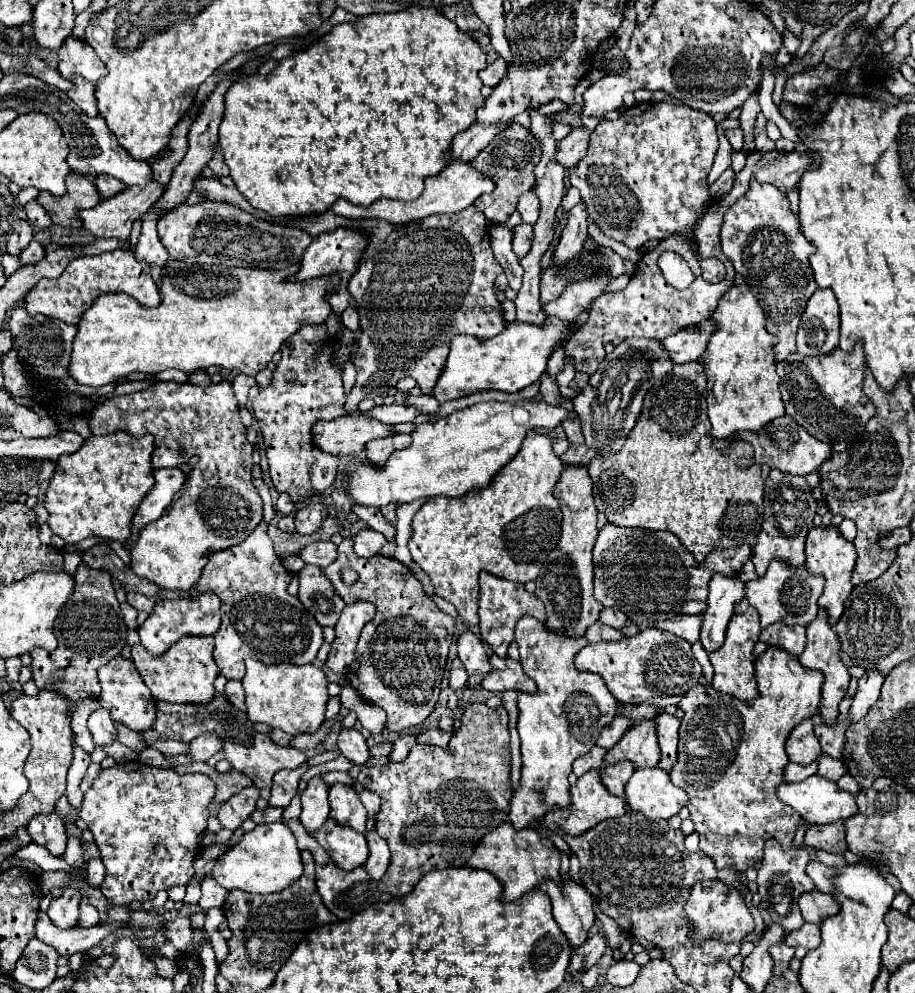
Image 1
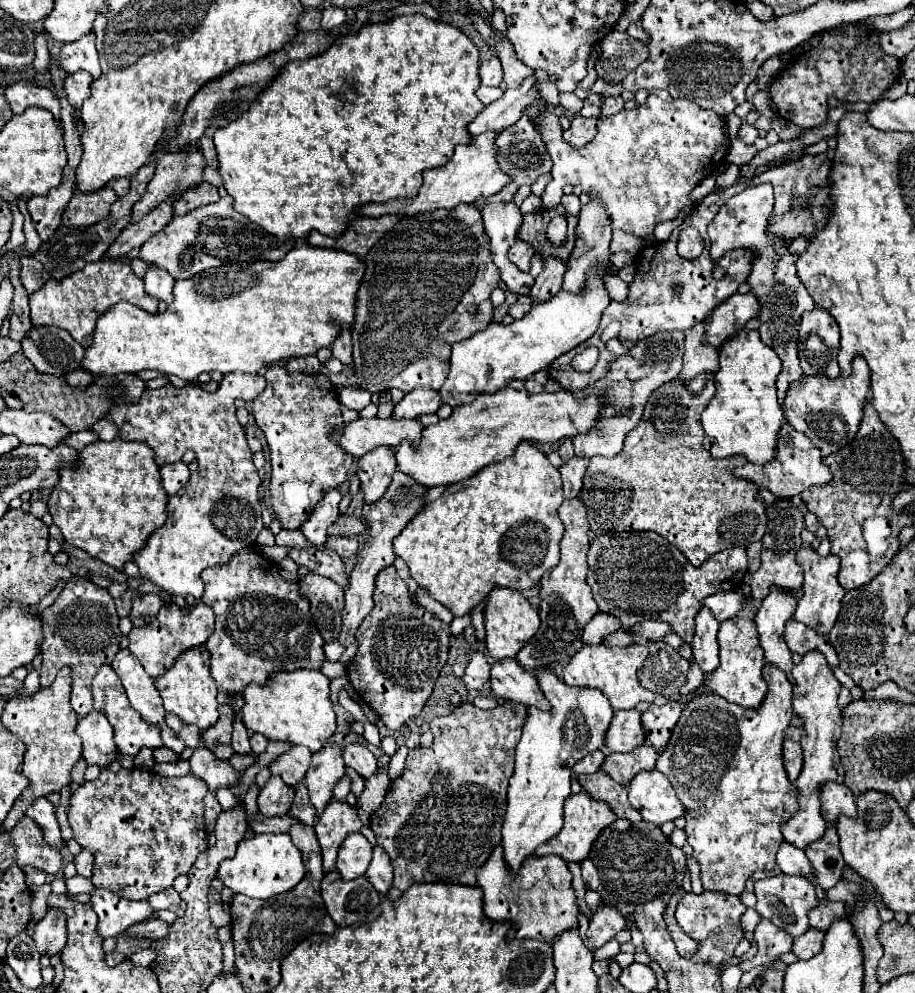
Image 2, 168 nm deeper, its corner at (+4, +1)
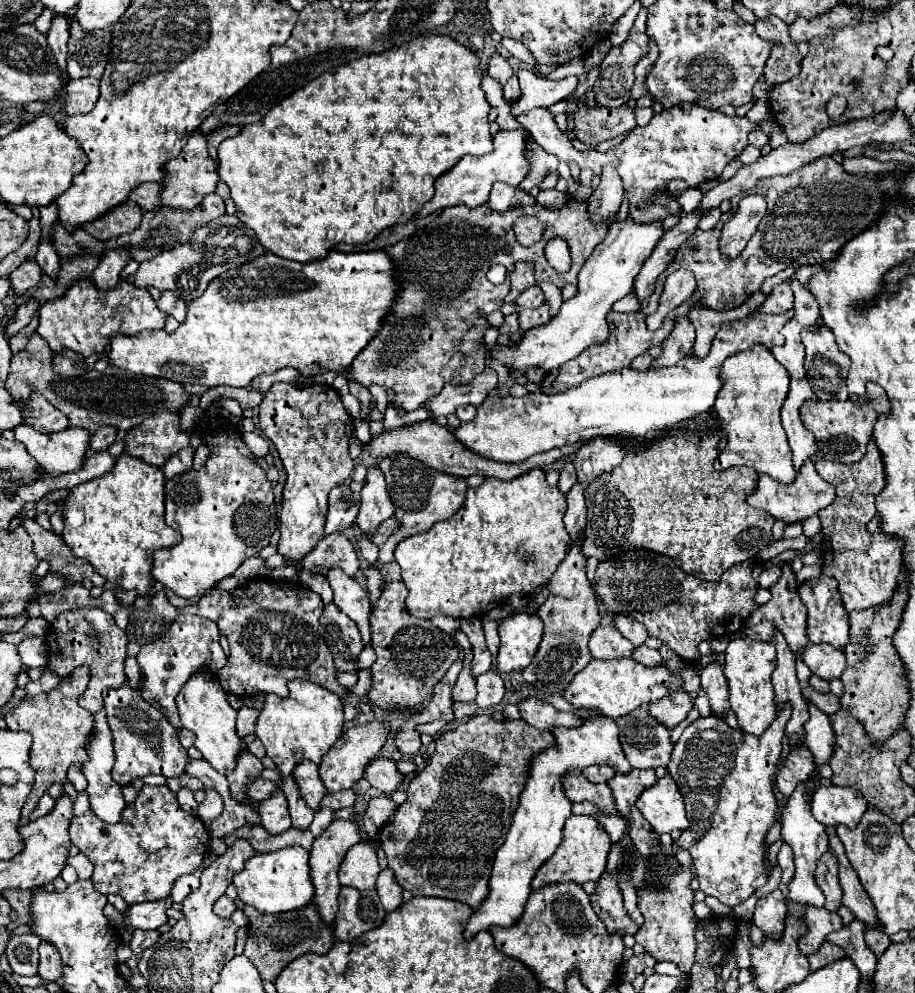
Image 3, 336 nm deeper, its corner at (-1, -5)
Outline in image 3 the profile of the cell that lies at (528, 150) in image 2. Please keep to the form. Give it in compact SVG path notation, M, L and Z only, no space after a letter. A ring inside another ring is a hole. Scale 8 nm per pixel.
M532 138L528 140L528 146L530 146L528 156L530 156L530 162L532 162L532 170L524 178L520 188L534 188L534 186L538 186L552 170L558 168L558 158L548 154L544 148L540 148Z

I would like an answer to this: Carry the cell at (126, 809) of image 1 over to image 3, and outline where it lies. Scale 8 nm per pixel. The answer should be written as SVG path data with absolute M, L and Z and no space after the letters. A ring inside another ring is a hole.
M144 786L138 794L136 802L126 806L122 812L122 820L118 824L106 824L98 820L90 810L84 816L76 816L70 826L72 844L80 848L82 854L90 858L94 864L92 882L100 894L118 894L128 904L150 902L170 896L174 882L184 876L192 874L200 868L204 854L208 852L210 836L204 828L204 822L188 812L184 812L176 800L176 794L168 790L168 786Z

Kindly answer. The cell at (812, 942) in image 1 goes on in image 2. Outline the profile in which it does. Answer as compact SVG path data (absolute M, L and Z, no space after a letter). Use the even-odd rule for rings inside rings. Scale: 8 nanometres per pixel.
M809 928L805 934L801 934L799 938L793 938L793 954L799 960L807 960L811 956L815 956L821 950L821 942L823 942L825 932Z

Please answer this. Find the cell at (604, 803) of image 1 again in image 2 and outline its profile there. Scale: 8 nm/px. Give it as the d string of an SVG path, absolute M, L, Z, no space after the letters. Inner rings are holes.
M571 794L567 800L565 800L565 822L563 822L563 828L559 830L559 834L547 842L543 842L543 846L539 846L535 850L537 856L547 856L547 854L557 854L561 858L565 858L567 862L581 862L587 858L595 838L599 836L599 832L613 824L617 818L615 814L611 814L611 808L605 804L605 802L599 802L595 798L591 798L589 794Z

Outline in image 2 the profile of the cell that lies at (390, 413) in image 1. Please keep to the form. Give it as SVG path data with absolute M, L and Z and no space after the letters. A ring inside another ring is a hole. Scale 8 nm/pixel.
M415 388L409 394L405 394L401 402L395 404L391 418L399 420L399 418L415 418L419 414L431 414L431 412L437 412L439 404L441 404L441 396L437 390Z

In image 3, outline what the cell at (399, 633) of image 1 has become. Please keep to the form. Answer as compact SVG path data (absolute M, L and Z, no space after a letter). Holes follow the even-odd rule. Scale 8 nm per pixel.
M388 582L372 606L370 626L378 660L372 664L374 678L368 698L378 708L414 708L424 704L436 682L440 682L452 662L460 658L458 644L452 636L438 630L432 622L422 618L402 618L407 596L408 590L402 582Z

